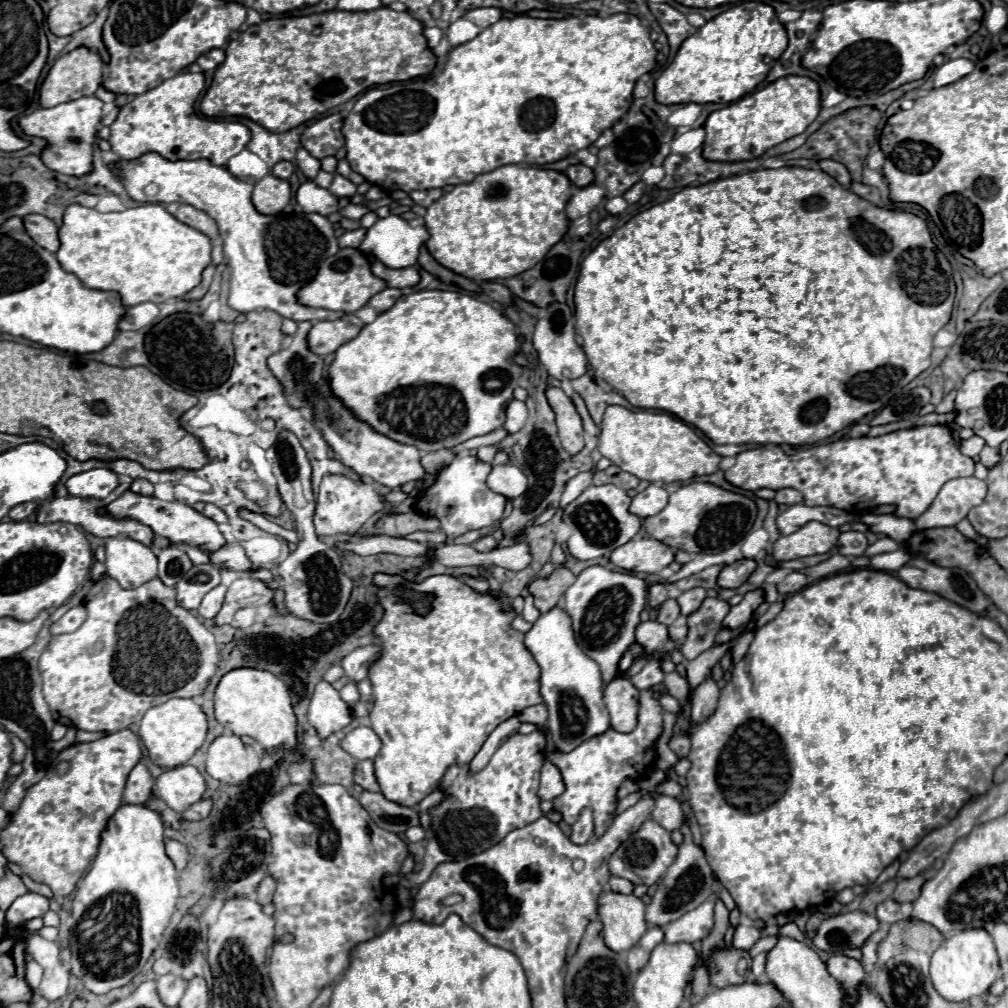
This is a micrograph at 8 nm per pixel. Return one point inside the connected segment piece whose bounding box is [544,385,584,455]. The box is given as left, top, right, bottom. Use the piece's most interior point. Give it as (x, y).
(569, 423)

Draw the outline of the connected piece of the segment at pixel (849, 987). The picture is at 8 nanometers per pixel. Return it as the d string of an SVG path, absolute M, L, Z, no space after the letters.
M830 953L826 967L828 967L828 973L844 985L844 991L848 993L848 1007L850 1007L856 997L856 987L862 983L862 977L864 977L862 963L842 953Z

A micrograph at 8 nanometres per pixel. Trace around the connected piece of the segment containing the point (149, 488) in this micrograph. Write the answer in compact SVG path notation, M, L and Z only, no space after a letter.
M134 479L132 485L130 485L130 491L138 493L138 495L152 495L154 485L150 481L146 481L146 479Z

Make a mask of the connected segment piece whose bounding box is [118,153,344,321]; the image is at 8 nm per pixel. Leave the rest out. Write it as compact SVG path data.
M156 153L142 155L140 159L134 161L120 161L118 163L120 173L122 173L122 183L128 191L128 195L134 201L140 203L188 203L206 215L210 215L220 229L222 241L224 241L224 257L226 263L232 271L230 279L230 297L228 305L240 313L248 313L254 309L272 309L280 313L282 317L294 319L294 321L322 321L322 319L338 319L344 313L340 311L328 311L328 309L312 309L296 303L296 291L308 283L316 275L316 265L328 255L334 255L338 251L338 241L332 229L332 223L318 213L278 213L278 215L260 215L254 205L252 205L252 183L246 183L242 179L236 179L230 175L226 167L216 167L208 163L208 159L198 159L198 161L168 161Z

